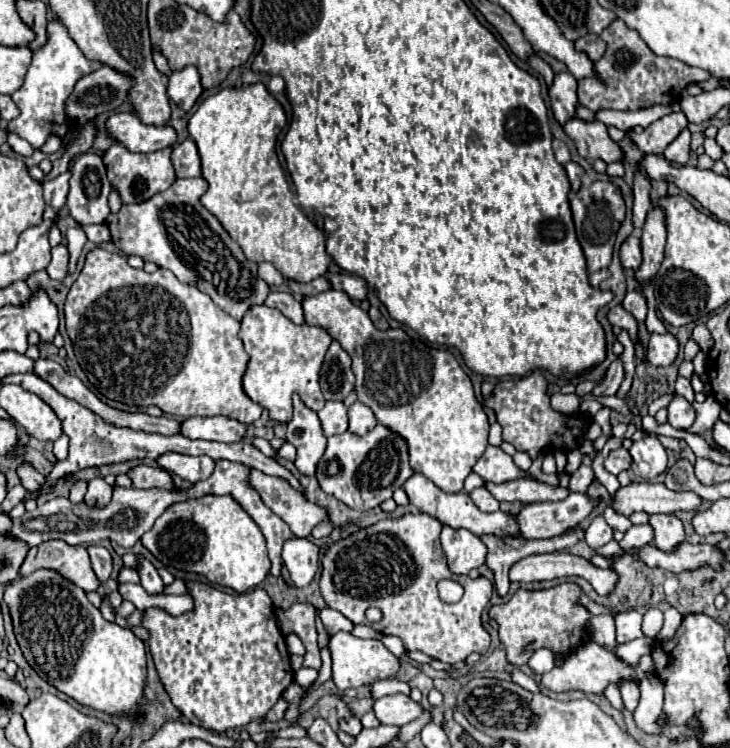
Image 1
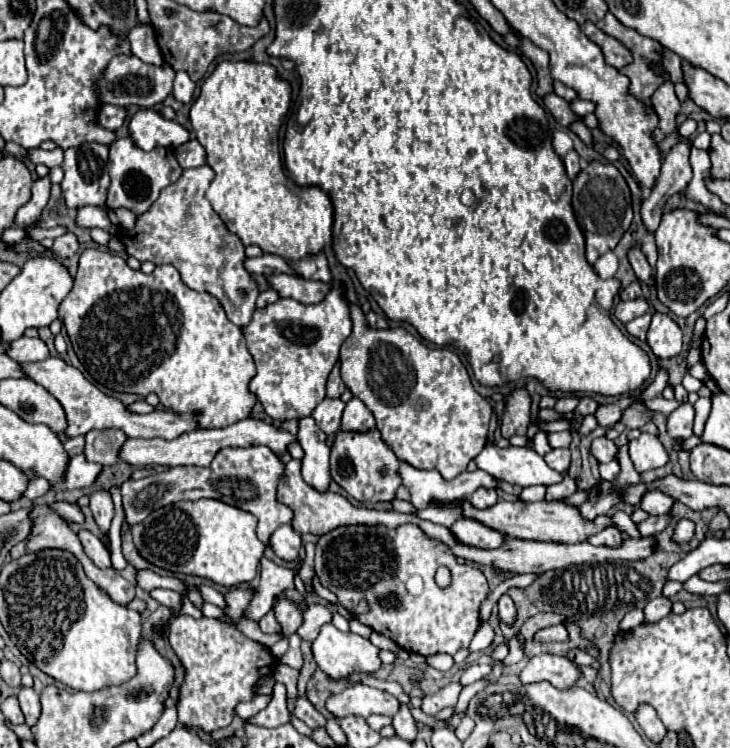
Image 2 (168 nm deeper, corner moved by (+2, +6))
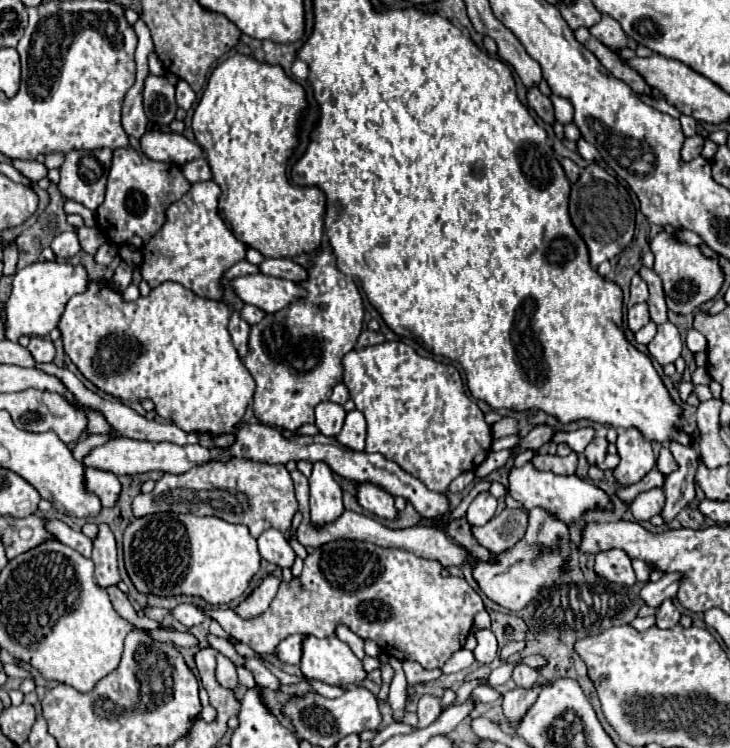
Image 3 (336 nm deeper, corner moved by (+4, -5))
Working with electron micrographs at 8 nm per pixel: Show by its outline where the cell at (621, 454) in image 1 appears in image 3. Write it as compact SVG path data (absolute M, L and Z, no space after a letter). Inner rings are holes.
M591 424L591 428L595 430L595 436L593 440L589 442L589 446L585 448L585 456L589 460L589 464L599 464L603 462L603 458L607 456L607 440L605 440L605 434L607 434L607 426L603 424Z

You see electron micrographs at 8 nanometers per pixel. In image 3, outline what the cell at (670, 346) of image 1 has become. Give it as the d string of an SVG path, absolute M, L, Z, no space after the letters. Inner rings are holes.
M665 322L657 328L657 336L649 342L649 354L661 364L671 364L681 356L681 336L671 322Z

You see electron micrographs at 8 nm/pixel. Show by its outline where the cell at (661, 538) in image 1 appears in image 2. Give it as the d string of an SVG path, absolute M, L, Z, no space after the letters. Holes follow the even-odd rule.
M651 491L651 493L643 495L643 501L639 507L649 515L667 515L673 509L673 499L667 497L665 493Z

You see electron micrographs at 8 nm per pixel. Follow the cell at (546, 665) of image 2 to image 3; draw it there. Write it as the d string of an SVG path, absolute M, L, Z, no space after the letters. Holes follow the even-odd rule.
M543 678L531 688L531 690L525 690L525 688L515 688L515 690L509 690L505 696L503 696L503 716L507 720L507 724L511 728L517 728L521 718L525 716L525 712L531 708L531 704L537 700L539 696L539 690L541 686L547 684Z

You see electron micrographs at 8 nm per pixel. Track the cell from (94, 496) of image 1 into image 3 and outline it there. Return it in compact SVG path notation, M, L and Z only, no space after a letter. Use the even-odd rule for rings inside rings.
M107 524L99 526L99 536L93 542L93 556L95 562L95 578L101 588L117 586L119 584L119 572L117 572L117 548L115 538Z

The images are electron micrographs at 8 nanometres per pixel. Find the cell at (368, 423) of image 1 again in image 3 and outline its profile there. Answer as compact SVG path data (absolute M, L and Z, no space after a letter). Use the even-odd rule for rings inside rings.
M353 410L347 414L341 432L335 436L343 446L361 452L365 448L365 416Z

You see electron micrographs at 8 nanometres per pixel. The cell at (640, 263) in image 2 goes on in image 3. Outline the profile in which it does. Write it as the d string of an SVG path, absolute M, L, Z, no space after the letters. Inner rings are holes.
M641 268L641 278L647 282L649 286L649 312L651 312L651 320L655 324L663 324L667 322L667 304L665 304L665 294L663 294L663 286L659 276L651 270L651 268Z

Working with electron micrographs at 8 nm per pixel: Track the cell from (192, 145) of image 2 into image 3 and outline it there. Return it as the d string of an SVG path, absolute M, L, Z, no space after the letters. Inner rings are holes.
M205 158L191 160L189 164L181 166L181 170L183 170L183 174L185 174L185 178L189 182L205 182L205 180L211 180L213 178L211 176L211 168L209 168L209 164L207 164Z

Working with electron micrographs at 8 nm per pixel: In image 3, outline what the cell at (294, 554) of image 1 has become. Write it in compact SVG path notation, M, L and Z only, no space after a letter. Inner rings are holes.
M269 528L269 530L261 532L257 542L259 542L259 554L261 554L261 558L265 558L267 562L277 564L281 568L285 568L285 566L291 568L293 566L295 552L287 544L287 540L283 538L281 532L277 532L275 528Z

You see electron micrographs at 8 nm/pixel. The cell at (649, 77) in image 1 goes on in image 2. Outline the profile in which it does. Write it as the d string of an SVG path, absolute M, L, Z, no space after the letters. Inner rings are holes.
M607 13L603 17L603 21L599 21L597 25L599 25L601 31L605 31L607 35L611 35L619 43L623 43L631 51L631 55L633 55L633 63L629 63L629 65L625 65L625 67L619 69L631 81L629 83L629 95L633 95L635 99L649 99L657 91L657 87L663 85L669 79L669 71L663 67L663 45L659 41L655 41L655 39L649 39L649 37L639 35L635 29L629 29L625 25L621 25L611 13Z

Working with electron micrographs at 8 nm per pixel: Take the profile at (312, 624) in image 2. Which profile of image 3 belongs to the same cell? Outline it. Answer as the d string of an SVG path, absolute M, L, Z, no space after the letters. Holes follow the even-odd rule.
M293 634L285 640L281 640L281 644L275 648L275 656L285 662L285 664L299 664L301 660L301 640L305 636L301 634Z

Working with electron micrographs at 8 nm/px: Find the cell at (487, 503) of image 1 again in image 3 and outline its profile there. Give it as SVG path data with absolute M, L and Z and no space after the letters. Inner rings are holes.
M481 492L469 506L467 510L467 520L473 526L483 526L487 524L497 510L497 498L491 492Z

